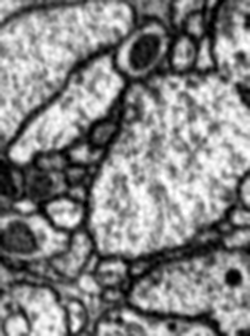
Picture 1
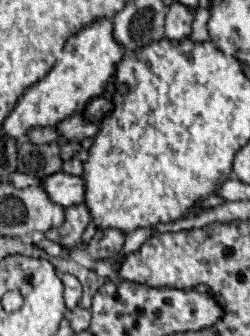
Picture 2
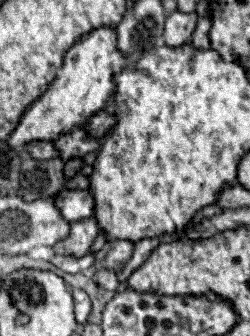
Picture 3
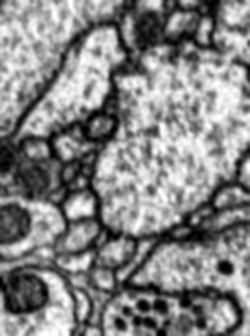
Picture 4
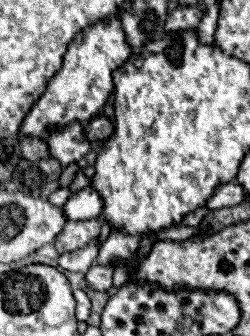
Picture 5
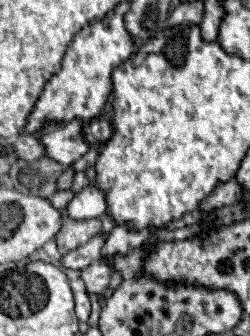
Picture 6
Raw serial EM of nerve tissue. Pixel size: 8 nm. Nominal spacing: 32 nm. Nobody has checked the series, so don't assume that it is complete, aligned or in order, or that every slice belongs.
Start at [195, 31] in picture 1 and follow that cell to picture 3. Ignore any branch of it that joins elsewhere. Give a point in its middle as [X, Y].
[188, 0]

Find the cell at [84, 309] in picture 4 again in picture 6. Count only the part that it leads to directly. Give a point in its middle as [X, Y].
[83, 301]

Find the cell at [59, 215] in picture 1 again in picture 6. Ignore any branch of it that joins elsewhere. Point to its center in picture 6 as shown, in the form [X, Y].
[91, 204]

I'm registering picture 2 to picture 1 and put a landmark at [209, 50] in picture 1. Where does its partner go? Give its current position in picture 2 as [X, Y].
[204, 24]

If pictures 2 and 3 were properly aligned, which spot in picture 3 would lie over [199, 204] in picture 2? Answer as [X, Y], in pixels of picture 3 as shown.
[205, 213]

